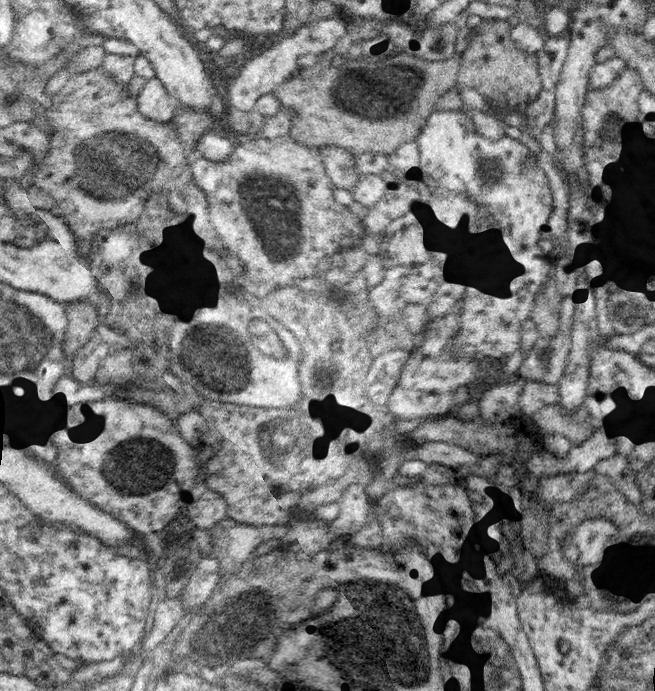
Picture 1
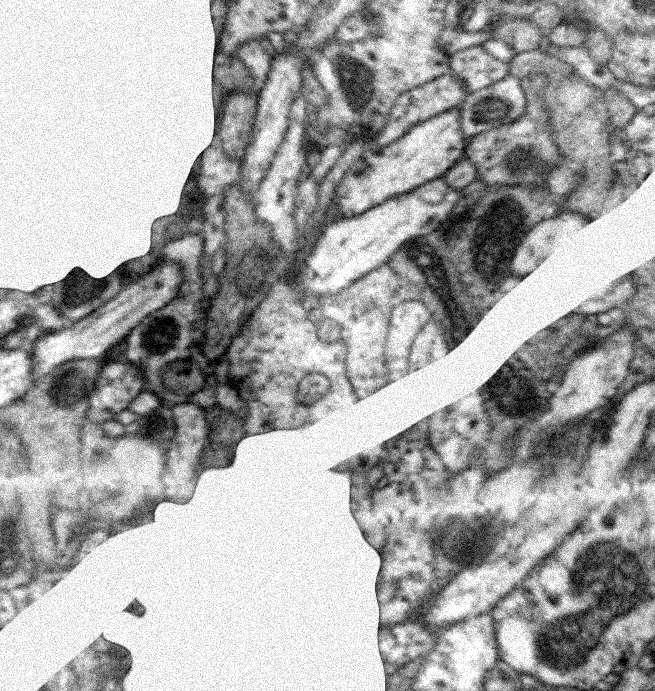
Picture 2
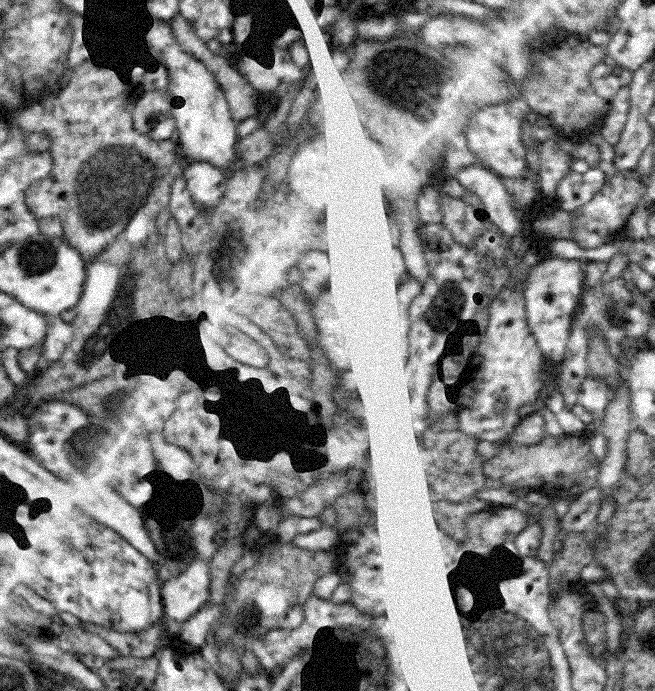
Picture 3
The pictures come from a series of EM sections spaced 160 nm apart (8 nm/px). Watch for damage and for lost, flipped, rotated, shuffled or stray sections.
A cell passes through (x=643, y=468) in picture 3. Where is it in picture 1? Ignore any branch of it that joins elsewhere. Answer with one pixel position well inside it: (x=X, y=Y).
(x=578, y=427)

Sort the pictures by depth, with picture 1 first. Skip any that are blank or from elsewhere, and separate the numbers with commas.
1, 3, 2

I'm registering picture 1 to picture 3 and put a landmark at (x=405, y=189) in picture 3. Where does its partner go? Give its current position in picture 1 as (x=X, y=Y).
(x=367, y=204)

